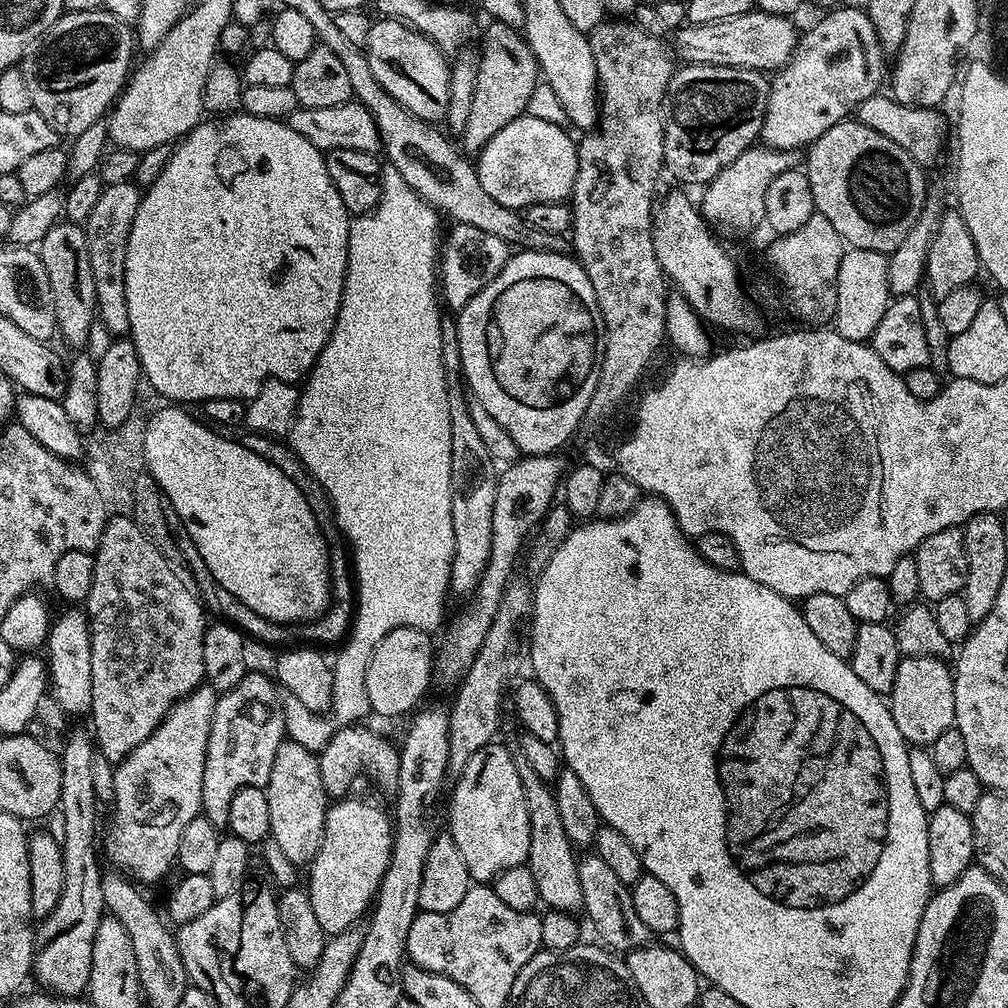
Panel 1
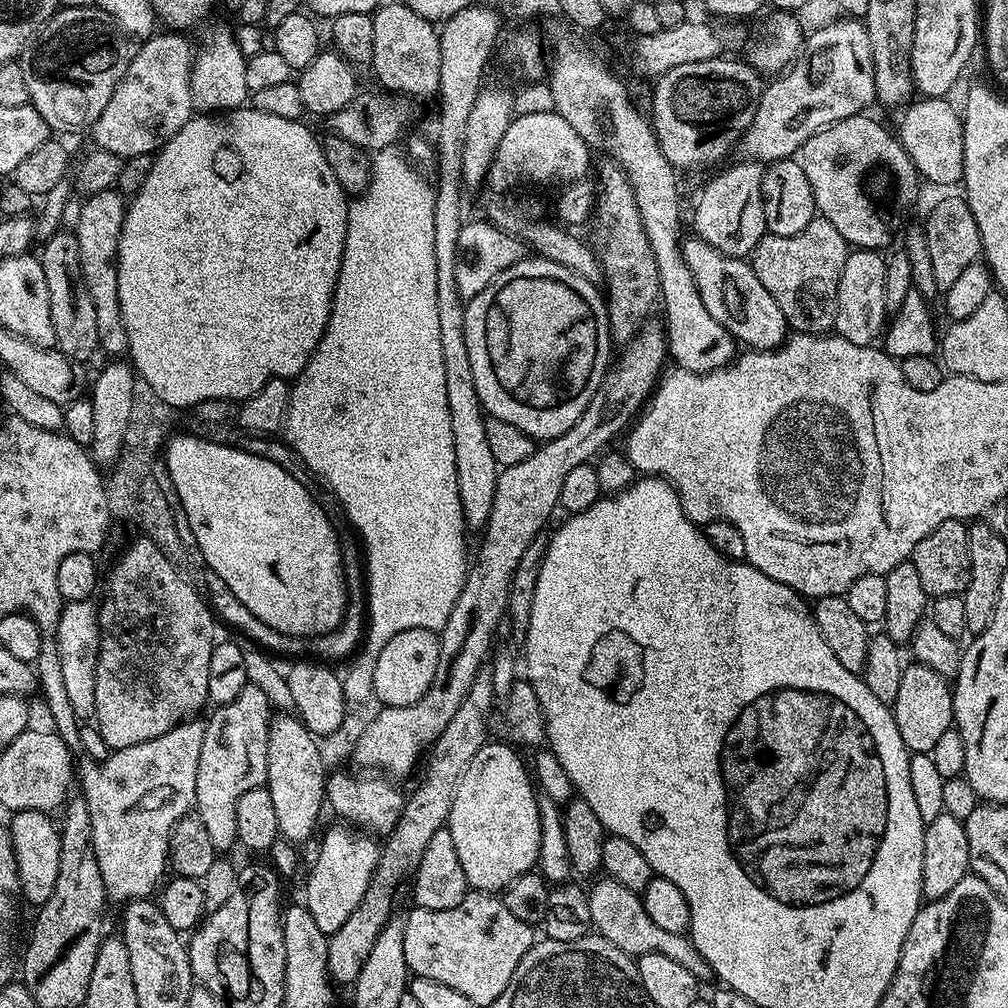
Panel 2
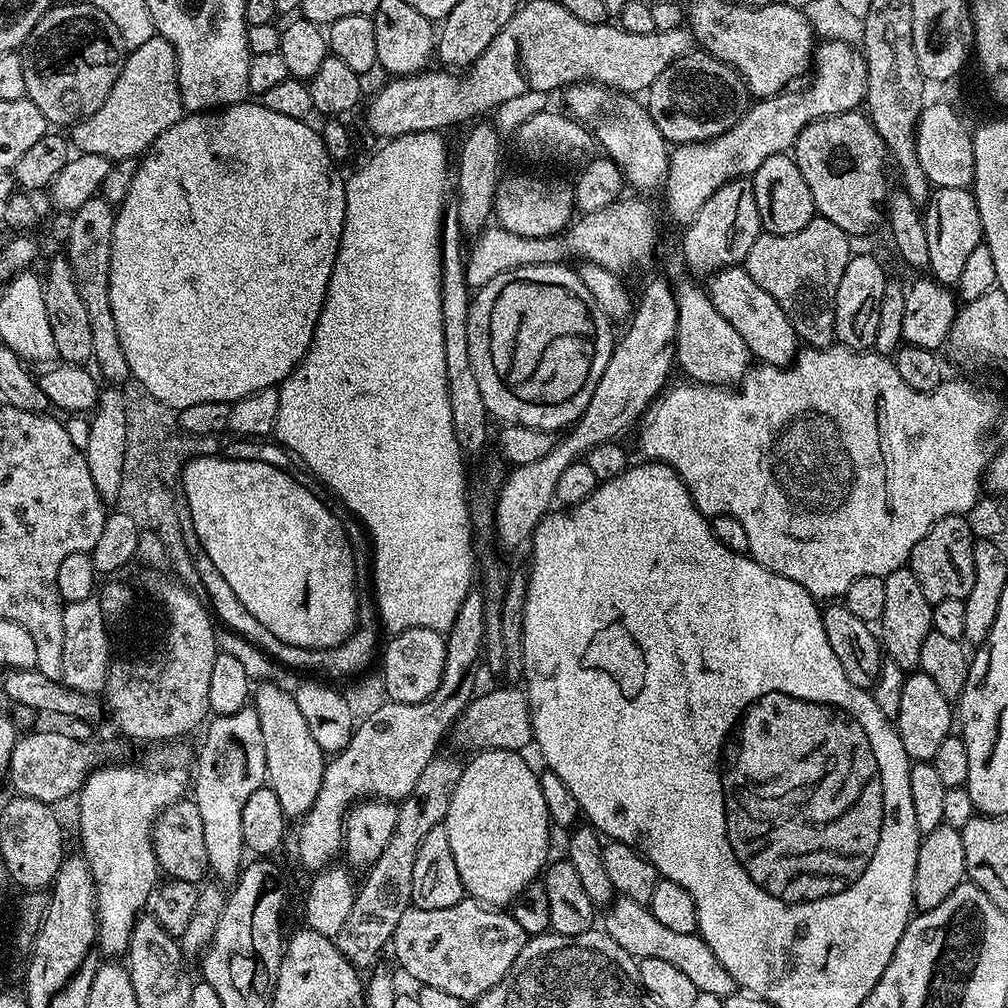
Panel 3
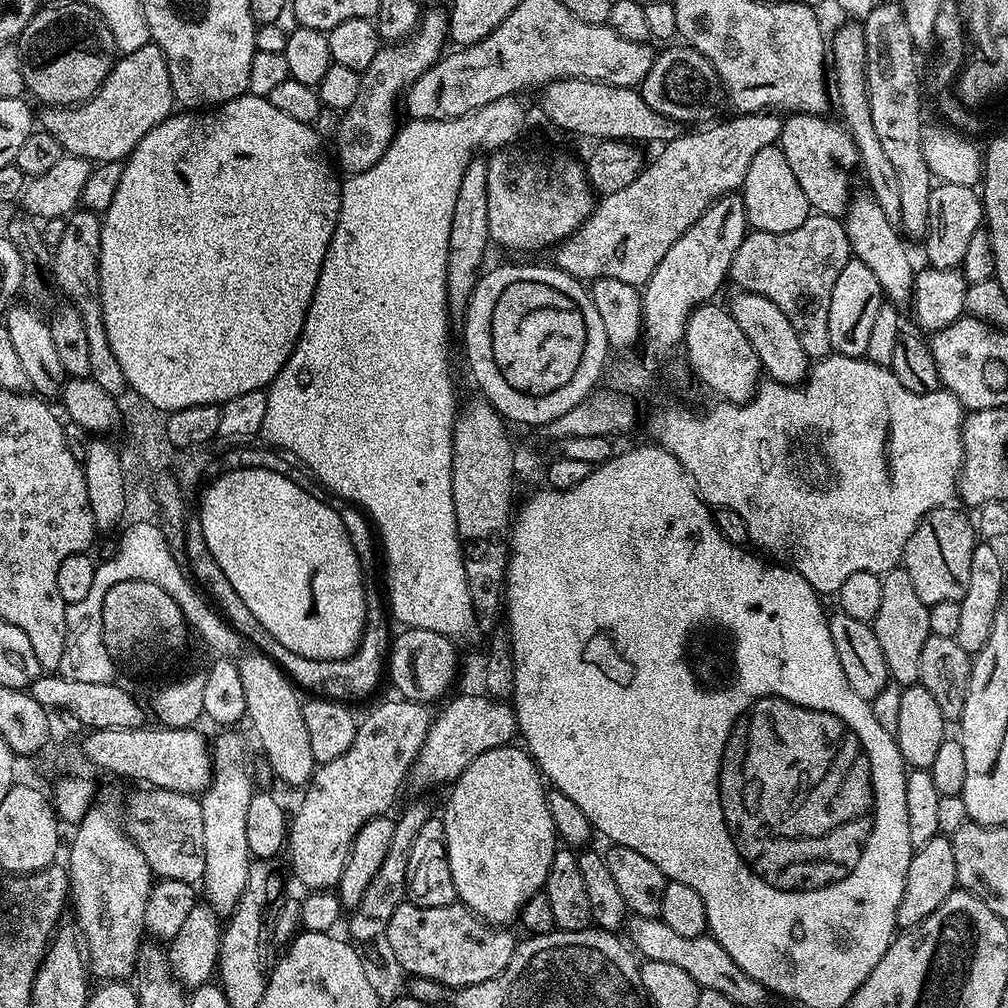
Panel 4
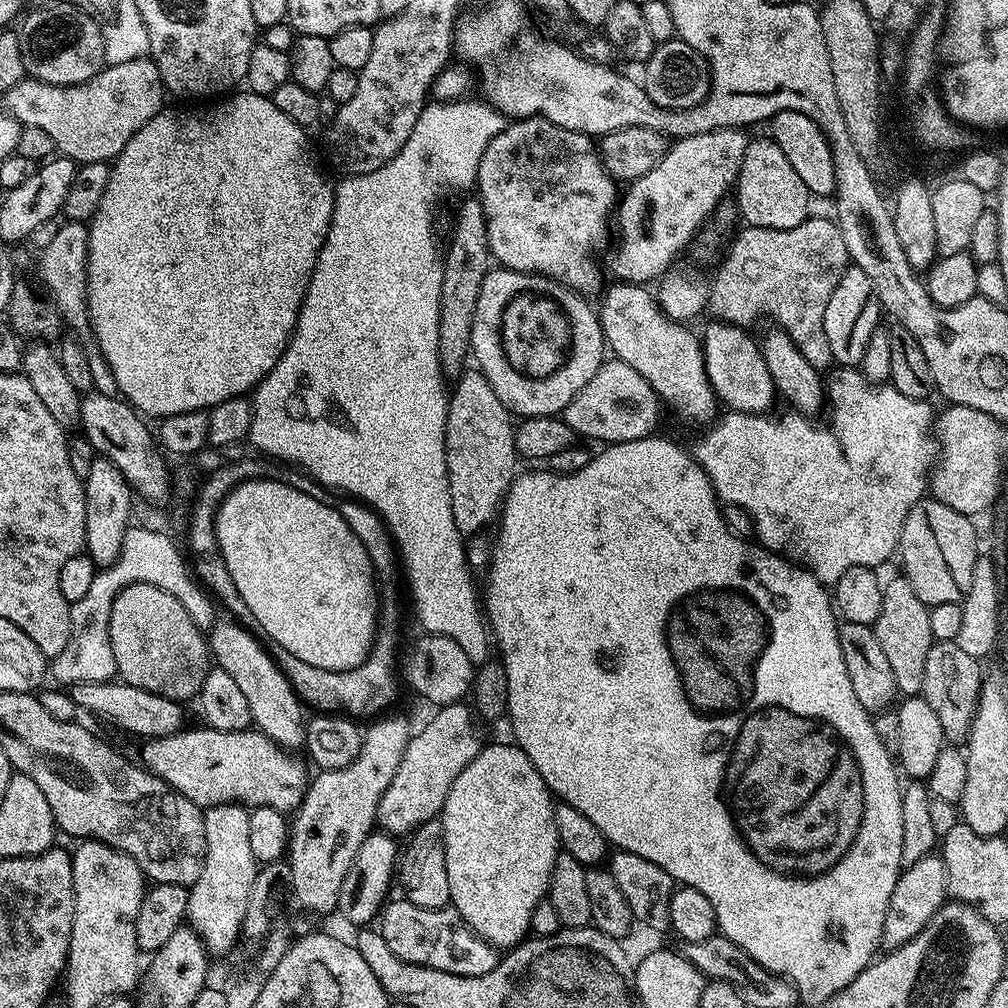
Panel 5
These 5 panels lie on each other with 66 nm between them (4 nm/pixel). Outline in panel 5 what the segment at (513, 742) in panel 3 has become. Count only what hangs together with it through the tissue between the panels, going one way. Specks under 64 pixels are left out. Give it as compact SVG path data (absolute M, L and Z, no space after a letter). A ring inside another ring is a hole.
M464 702L443 705L437 711L440 713L417 736L415 733L409 739L408 749L402 754L402 762L390 786L386 786L376 811L376 824L383 831L400 838L403 832L411 834L421 824L439 817L446 794L450 794L450 786L454 786L454 778L466 770L482 747L480 732L476 729L477 717L466 705Z

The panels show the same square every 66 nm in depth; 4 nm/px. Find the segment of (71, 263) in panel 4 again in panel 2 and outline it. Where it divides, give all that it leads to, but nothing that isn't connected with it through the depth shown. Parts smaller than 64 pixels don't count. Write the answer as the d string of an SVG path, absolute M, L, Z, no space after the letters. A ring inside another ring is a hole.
M107 188L98 194L87 197L82 203L82 215L78 217L78 226L74 229L78 238L78 254L82 266L82 278L86 282L86 290L90 290L90 302L94 302L94 319L98 322L99 351L105 352L105 357L120 358L127 353L128 339L126 325L122 323L122 306L118 306L118 242L122 234L122 222L126 218L128 205L123 192L116 188Z

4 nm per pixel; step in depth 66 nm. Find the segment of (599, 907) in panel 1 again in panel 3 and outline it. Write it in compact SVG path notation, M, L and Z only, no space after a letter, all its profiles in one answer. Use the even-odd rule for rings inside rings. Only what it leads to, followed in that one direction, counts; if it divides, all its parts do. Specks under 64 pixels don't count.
M624 897L615 899L605 912L607 914L602 918L603 931L637 960L648 957L659 958L662 962L670 963L681 970L690 982L693 982L697 992L725 998L732 996L738 990L738 985L730 977L729 971L722 966L718 958L714 957L714 952L710 950L699 933L675 933L674 930L667 929L662 922L658 922L658 918L654 918L647 905L631 902Z

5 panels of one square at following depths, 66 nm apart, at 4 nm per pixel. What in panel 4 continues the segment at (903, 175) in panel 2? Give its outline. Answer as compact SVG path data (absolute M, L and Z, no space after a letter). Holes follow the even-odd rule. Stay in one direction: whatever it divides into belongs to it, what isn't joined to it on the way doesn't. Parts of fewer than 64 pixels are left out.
M798 112L787 117L780 126L778 146L802 186L809 205L819 215L843 217L853 199L852 171L857 171L860 163L859 150L855 148L854 138L843 123L828 120L827 115L811 116L808 112Z

